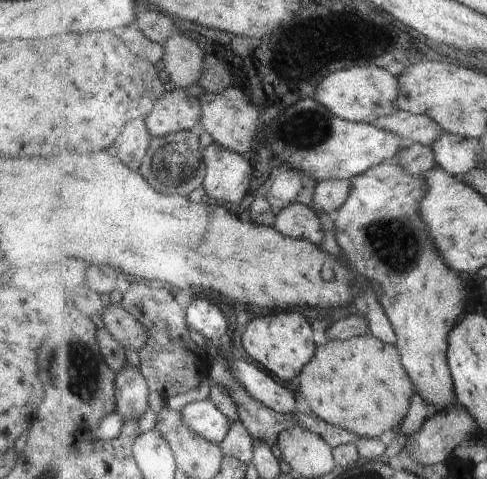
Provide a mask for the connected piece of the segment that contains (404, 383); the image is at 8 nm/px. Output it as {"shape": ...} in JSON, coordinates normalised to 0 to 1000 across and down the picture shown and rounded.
{"shape":[[[727,704],[719,712],[682,712],[665,724],[653,724],[649,749],[643,749],[616,785],[616,820],[637,833],[639,854],[653,871],[698,887],[706,896],[727,900],[733,914],[784,912],[797,900],[813,900],[825,891],[844,862],[846,841],[854,825],[852,800],[844,779],[830,770],[821,729],[809,720],[789,720],[780,708],[764,704]]]}

